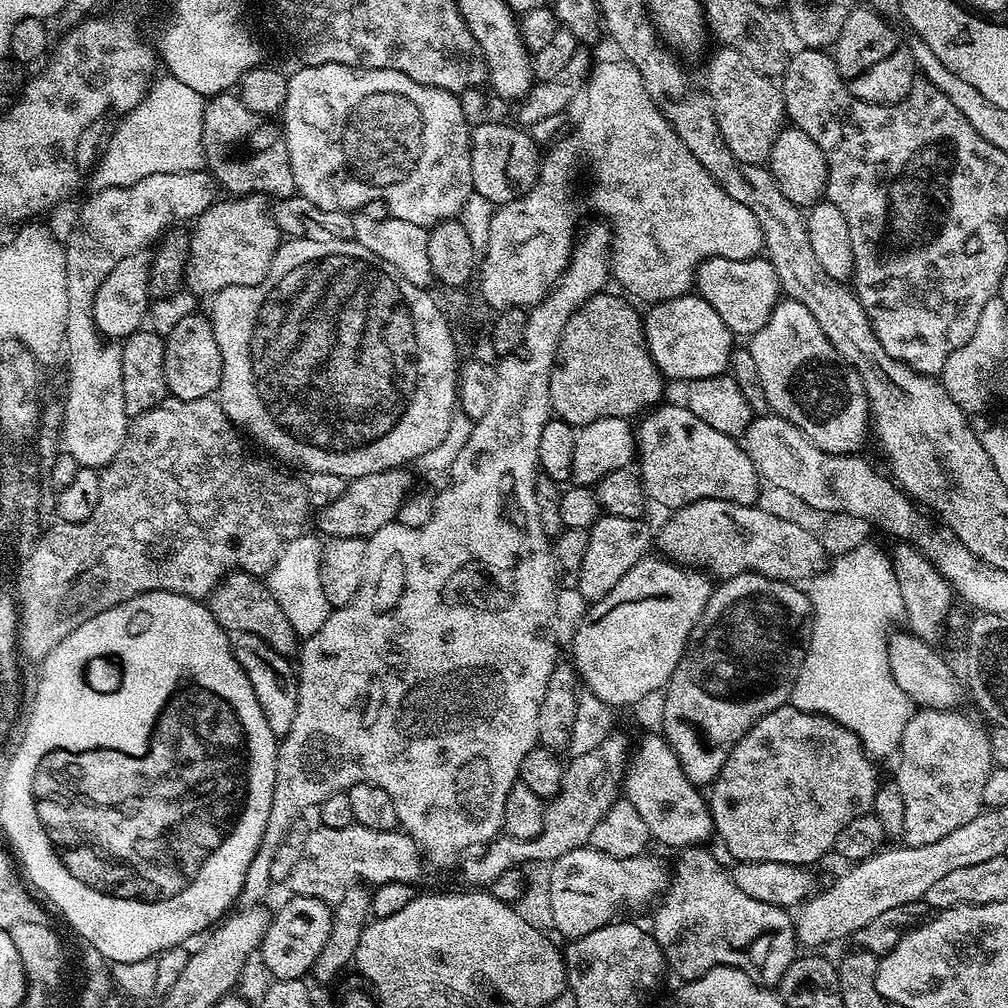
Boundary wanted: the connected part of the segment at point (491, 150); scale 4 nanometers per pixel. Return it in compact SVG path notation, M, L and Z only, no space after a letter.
M477 123L471 129L470 184L471 187L476 187L476 192L482 199L489 200L492 206L499 206L524 196L534 186L540 174L542 152L536 149L535 142L524 133L527 131L523 127L515 123L512 123L513 125L488 123Z

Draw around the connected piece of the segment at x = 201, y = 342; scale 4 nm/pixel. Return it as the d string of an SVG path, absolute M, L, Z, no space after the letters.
M192 312L173 322L172 329L164 336L162 374L166 378L169 393L178 400L206 398L219 389L222 350L218 350L218 338L214 338L214 326L207 315L199 316Z

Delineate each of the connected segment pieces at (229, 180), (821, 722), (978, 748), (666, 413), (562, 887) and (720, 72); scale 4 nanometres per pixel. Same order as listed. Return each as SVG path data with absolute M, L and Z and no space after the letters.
M232 92L220 93L211 97L206 103L203 114L203 150L205 165L224 189L231 195L262 195L272 196L273 199L284 199L295 195L293 171L290 170L288 147L275 144L264 156L257 156L256 160L248 160L248 164L232 164L224 152L244 136L244 132L251 132L252 111L241 102L239 95Z
M785 706L763 716L734 746L734 750L726 758L722 770L710 785L712 796L707 797L708 808L712 812L712 826L715 835L720 836L722 843L728 847L728 852L736 862L786 862L787 864L815 865L815 860L823 858L827 852L833 851L842 826L854 822L854 818L867 816L872 812L874 798L878 794L882 777L876 773L873 757L860 745L860 740L846 726L829 716L820 716L817 712L803 712L791 706Z
M921 707L913 711L912 717L906 722L906 730L902 730L898 749L900 765L894 776L894 783L902 794L902 806L906 806L902 837L905 845L926 846L930 842L938 842L938 838L946 838L946 834L958 830L958 826L966 826L970 818L982 811L985 807L986 782L994 767L991 740L989 729L971 720L964 710L944 711Z
M661 403L645 411L634 428L638 453L638 475L649 501L675 510L699 500L729 500L756 504L761 485L758 474L737 437L706 426L683 403Z
M585 846L570 850L570 854L562 854L562 858L551 861L549 868L552 869L548 872L548 912L552 915L553 926L565 936L565 941L581 939L591 931L615 921L621 915L619 912L624 912L627 908L644 908L664 895L670 883L670 868L658 857L648 855L614 858L610 854L602 854L602 850Z
M723 46L708 60L706 95L712 102L718 130L722 130L725 146L747 164L764 164L778 134L786 124L784 98L777 81L758 74L742 59L742 54Z

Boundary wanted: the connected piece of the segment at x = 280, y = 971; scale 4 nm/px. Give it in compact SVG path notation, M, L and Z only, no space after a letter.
M293 895L280 909L275 909L270 926L266 930L264 940L259 946L259 959L264 959L264 968L269 972L272 980L304 980L311 973L314 958L322 954L322 946L330 935L332 908L322 903L318 898Z

